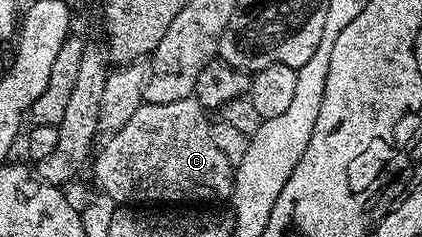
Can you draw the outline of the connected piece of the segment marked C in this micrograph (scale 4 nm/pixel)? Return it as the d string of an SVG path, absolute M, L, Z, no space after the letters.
M196 96L183 99L179 103L167 103L166 105L150 105L143 103L139 107L139 111L135 111L135 115L131 115L131 119L127 119L127 123L123 123L123 127L119 131L108 134L105 146L96 150L95 156L91 161L91 170L97 176L97 181L101 184L100 192L104 196L109 197L115 203L141 203L137 201L197 201L193 203L221 203L224 199L233 196L233 170L234 162L227 159L227 155L223 155L223 151L219 151L219 146L215 144L213 138L213 126L210 118L207 116L206 109L197 102Z

